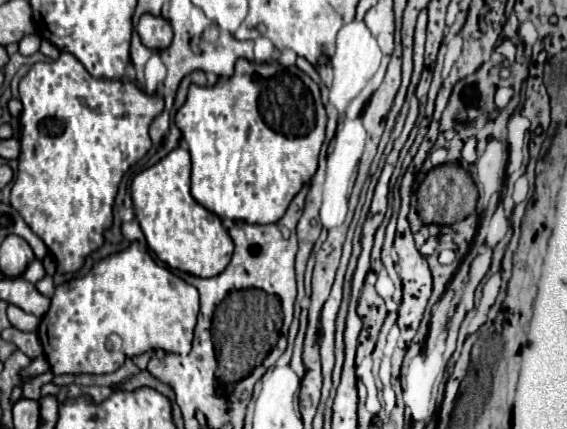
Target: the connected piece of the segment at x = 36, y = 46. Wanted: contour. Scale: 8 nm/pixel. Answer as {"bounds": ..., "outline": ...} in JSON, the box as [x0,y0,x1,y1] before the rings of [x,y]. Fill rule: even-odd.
{"bounds":[20,34,40,56],"outline":[[[30,34],[30,36],[24,36],[20,40],[20,54],[22,56],[30,56],[34,52],[40,50],[40,38],[36,34]]]}

